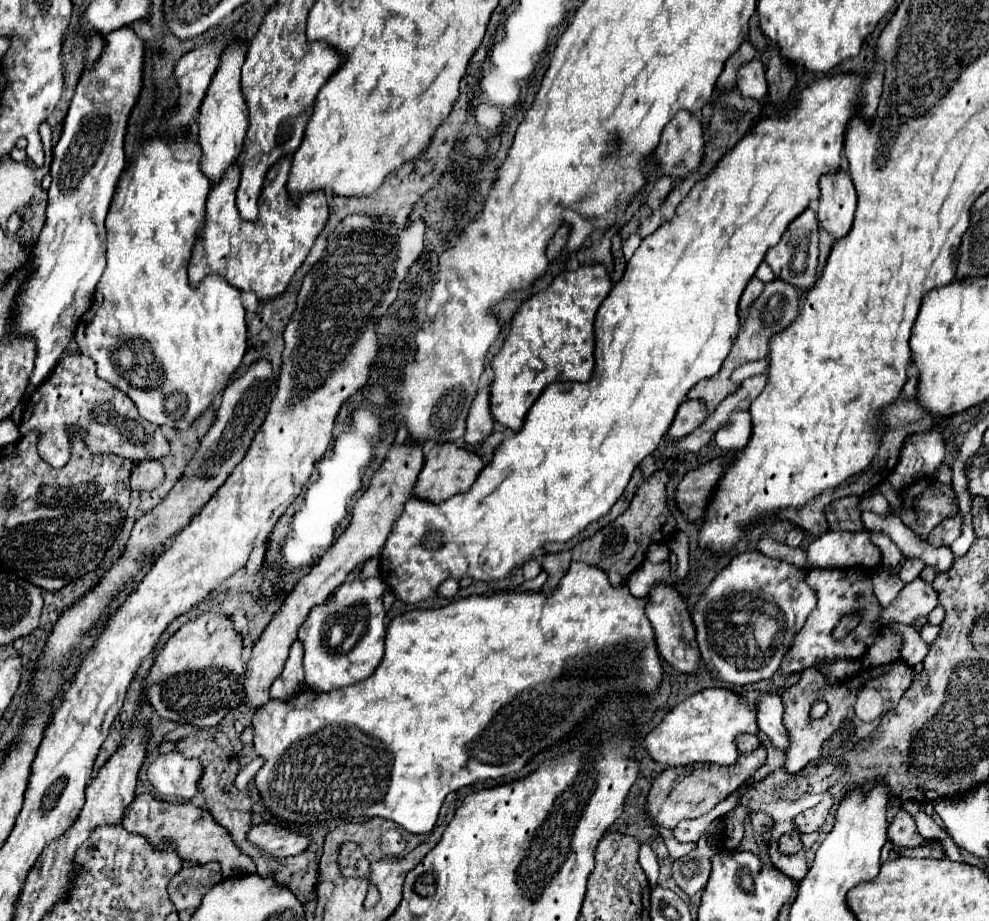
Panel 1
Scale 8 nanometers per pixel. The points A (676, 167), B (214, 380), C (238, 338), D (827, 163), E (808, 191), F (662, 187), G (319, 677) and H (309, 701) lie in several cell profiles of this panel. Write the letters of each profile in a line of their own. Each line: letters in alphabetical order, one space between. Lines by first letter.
A
B C
D E
F
G
H

